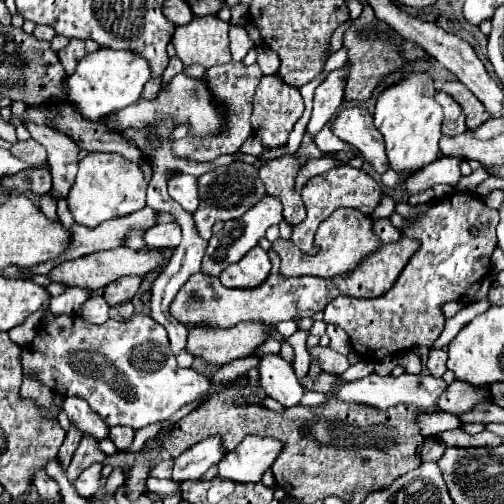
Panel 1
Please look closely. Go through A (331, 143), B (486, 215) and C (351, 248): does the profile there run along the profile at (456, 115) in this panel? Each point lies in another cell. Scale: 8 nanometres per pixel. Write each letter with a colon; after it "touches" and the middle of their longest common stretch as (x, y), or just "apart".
A: apart
B: apart
C: apart

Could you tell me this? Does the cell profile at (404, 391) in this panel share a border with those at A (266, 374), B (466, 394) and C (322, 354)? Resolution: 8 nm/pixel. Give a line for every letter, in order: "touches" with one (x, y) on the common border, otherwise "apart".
A: touches (302, 385)
B: touches (441, 395)
C: touches (328, 373)

